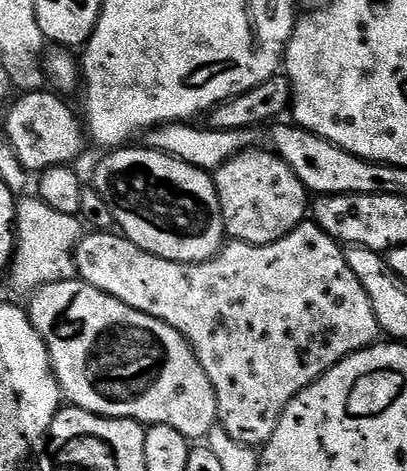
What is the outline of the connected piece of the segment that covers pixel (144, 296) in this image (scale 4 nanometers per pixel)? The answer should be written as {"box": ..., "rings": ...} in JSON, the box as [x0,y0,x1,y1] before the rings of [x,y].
{"box":[73,222,381,450],"rings":[[[314,222],[298,224],[293,231],[285,234],[285,238],[272,244],[246,244],[240,240],[231,240],[224,243],[215,257],[211,260],[202,260],[199,264],[182,264],[176,260],[166,260],[160,256],[154,256],[141,250],[141,246],[128,240],[126,236],[116,234],[111,230],[95,230],[84,235],[76,244],[73,255],[78,279],[125,302],[125,306],[129,306],[133,310],[141,310],[141,314],[149,314],[153,318],[173,326],[173,330],[177,330],[187,339],[197,362],[201,362],[205,374],[209,374],[209,382],[213,382],[219,411],[218,427],[223,428],[225,434],[229,434],[229,438],[233,438],[233,442],[241,442],[256,450],[262,449],[263,445],[269,442],[269,438],[273,438],[273,430],[277,430],[277,422],[281,418],[281,414],[289,406],[289,402],[293,402],[293,398],[297,394],[301,394],[301,390],[308,388],[313,381],[321,378],[347,356],[352,356],[354,352],[359,352],[363,348],[371,347],[381,336],[379,323],[373,314],[373,302],[369,302],[369,294],[365,294],[365,286],[361,286],[357,274],[353,274],[353,270],[349,270],[346,251],[338,240],[325,234],[325,230],[321,230]]]}

